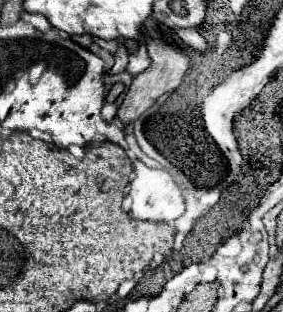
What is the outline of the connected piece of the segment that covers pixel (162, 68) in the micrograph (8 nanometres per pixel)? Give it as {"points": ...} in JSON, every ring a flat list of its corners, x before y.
{"points":[[149,40,147,52,149,52,149,58,151,58,151,66,145,72,137,74,131,88,125,92,123,104,117,110,117,112,121,112,121,122,137,120,145,110,149,110,157,102,159,96,175,90,181,84,181,80,183,80,183,76,189,68,189,58,185,54,177,52,173,46,159,46,159,40]]}

